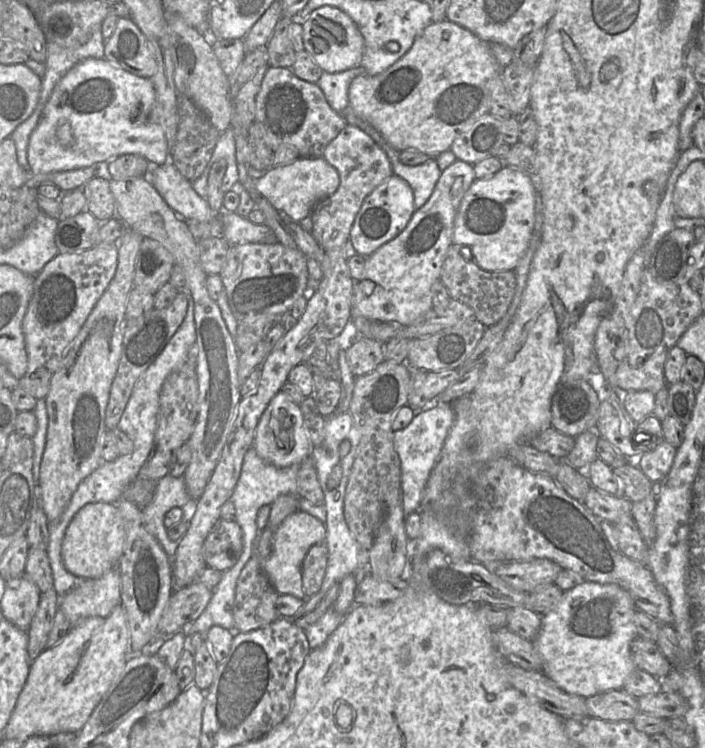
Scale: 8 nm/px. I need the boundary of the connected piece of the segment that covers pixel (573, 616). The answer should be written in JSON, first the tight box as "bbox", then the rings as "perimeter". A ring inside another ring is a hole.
{"bbox":[533,581,639,698],"perimeter":[[[579,581],[541,618],[541,628],[533,645],[542,659],[542,672],[569,694],[589,698],[623,686],[636,670],[631,644],[639,637],[635,624],[637,608],[627,591],[616,584]]]}

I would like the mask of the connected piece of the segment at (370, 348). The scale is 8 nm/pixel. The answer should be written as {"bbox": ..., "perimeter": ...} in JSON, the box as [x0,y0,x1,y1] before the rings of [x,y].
{"bbox":[340,338,385,378],"perimeter":[[[357,338],[351,343],[340,339],[352,374],[357,378],[372,372],[385,358],[383,344],[370,338]]]}

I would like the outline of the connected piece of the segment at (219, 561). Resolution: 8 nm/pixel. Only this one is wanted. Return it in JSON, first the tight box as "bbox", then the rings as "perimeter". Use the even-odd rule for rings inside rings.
{"bbox":[202,521,243,573],"perimeter":[[[217,521],[202,547],[206,565],[222,573],[237,563],[242,551],[243,532],[236,521]]]}

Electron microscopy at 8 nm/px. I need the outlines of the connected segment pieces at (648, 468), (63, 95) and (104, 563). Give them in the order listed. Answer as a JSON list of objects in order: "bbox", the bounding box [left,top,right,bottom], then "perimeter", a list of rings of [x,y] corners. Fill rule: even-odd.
[{"bbox":[630,441,676,484],"perimeter":[[[663,441],[654,450],[630,461],[636,462],[638,468],[653,484],[659,484],[671,469],[676,450],[671,444]]]},{"bbox":[27,58,171,175],"perimeter":[[[105,58],[83,60],[71,68],[54,87],[40,120],[30,135],[27,154],[30,171],[35,175],[92,167],[125,154],[141,155],[155,165],[171,160],[157,113],[152,80],[134,75]],[[62,121],[71,126],[73,144],[70,147],[61,145],[57,138],[57,128]]]},{"bbox":[61,503,125,578],"perimeter":[[[89,503],[75,514],[65,531],[61,549],[64,567],[77,578],[100,578],[118,566],[125,540],[125,526],[117,507],[112,503]]]}]

